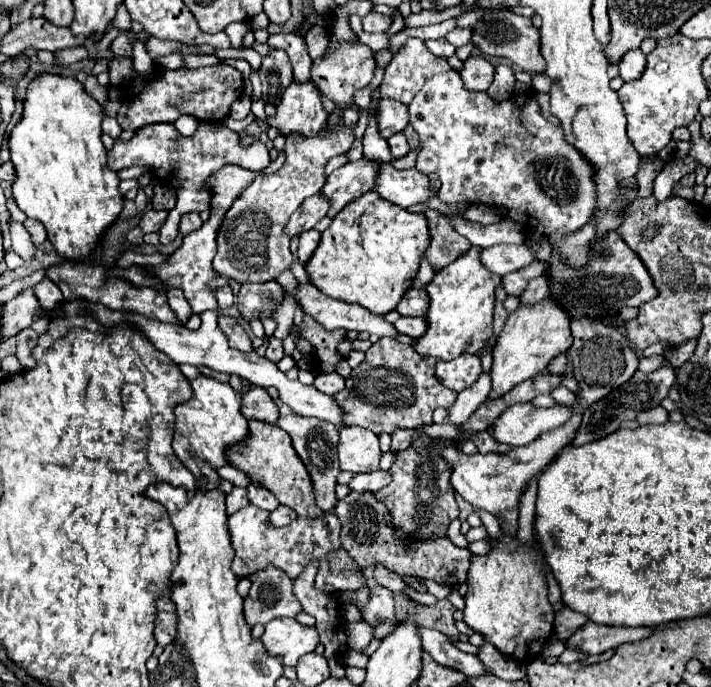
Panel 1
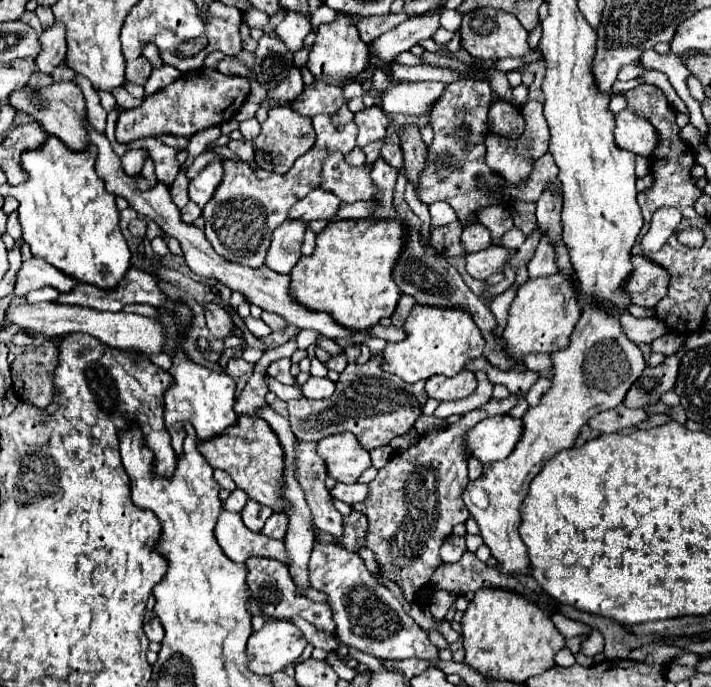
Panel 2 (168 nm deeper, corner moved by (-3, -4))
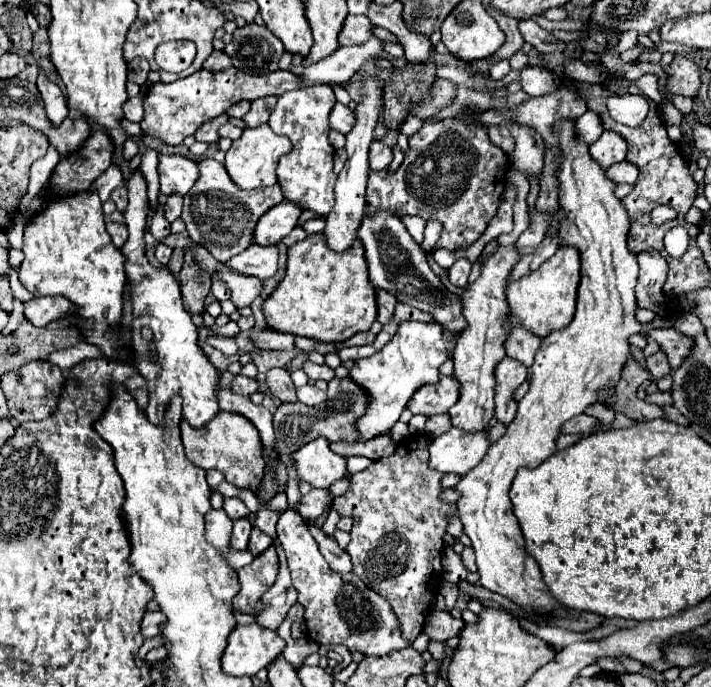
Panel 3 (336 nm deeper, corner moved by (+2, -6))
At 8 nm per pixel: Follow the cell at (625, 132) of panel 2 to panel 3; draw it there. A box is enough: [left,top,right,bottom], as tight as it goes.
[591,131,627,169]

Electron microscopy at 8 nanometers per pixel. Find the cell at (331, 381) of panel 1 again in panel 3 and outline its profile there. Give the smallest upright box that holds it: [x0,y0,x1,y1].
[297,383,325,405]

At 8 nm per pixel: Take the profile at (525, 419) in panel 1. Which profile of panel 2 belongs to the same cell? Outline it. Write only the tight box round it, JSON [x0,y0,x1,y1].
[464,415,522,465]

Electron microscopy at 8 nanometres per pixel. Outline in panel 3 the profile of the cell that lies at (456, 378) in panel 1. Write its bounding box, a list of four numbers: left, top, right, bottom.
[409,377,459,415]

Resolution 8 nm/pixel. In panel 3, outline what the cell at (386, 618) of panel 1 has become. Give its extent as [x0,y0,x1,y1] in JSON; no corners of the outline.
[277,455,411,657]

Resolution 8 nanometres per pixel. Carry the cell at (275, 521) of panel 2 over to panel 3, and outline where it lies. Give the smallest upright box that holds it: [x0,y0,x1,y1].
[249,529,273,553]

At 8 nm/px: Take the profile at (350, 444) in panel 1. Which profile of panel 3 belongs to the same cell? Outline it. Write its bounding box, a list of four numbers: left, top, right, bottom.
[291,437,347,489]

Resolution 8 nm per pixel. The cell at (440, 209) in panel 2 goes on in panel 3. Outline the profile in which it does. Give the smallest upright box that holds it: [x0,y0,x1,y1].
[421,219,443,251]

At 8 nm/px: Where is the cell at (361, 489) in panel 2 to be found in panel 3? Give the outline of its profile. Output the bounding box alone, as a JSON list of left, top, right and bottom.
[299,489,333,519]

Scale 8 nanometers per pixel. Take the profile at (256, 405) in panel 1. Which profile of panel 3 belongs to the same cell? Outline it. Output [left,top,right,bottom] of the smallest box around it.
[231,375,259,397]

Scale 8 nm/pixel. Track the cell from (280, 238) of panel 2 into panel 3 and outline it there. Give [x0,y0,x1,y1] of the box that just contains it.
[231,245,279,277]

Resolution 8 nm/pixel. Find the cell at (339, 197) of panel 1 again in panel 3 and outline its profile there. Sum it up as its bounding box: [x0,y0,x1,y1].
[255,201,303,245]

